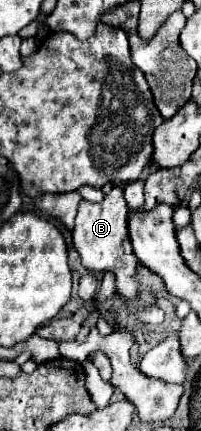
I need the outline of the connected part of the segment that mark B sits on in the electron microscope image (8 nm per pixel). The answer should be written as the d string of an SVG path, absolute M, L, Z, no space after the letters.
M114 186L114 190L106 194L104 200L98 204L82 200L78 206L78 216L76 216L76 226L72 230L72 236L84 268L90 272L112 270L116 274L118 294L122 294L124 298L134 298L140 292L138 282L134 280L138 258L134 256L128 238L128 210L130 208L118 186Z

